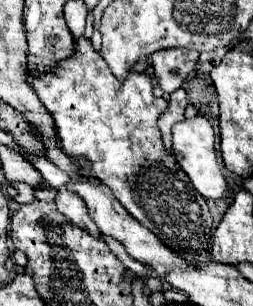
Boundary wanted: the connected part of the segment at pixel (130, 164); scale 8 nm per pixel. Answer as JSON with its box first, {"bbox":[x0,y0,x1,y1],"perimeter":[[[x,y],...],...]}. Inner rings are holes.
{"bbox":[28,37,214,265],"perimeter":[[[80,37],[74,49],[76,53],[60,61],[56,73],[28,77],[30,87],[54,117],[64,153],[72,159],[84,157],[90,165],[80,169],[82,175],[110,187],[124,209],[178,257],[184,257],[190,265],[206,265],[214,221],[204,197],[192,189],[188,175],[162,145],[156,121],[168,101],[154,97],[146,73],[130,71],[126,81],[120,83],[86,37]]]}

